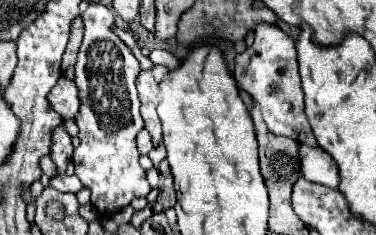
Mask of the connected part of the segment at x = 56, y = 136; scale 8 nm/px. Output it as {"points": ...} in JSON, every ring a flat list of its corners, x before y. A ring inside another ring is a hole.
{"points":[[57,126,53,130,53,144,51,144,51,158,57,164,59,176,65,174,67,164,71,162,71,154,73,154,73,144,71,144,71,136,63,130,63,126]]}

